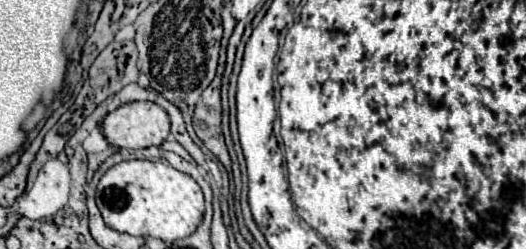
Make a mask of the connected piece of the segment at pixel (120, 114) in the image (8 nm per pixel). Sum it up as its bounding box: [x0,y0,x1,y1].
[102,102,170,150]

